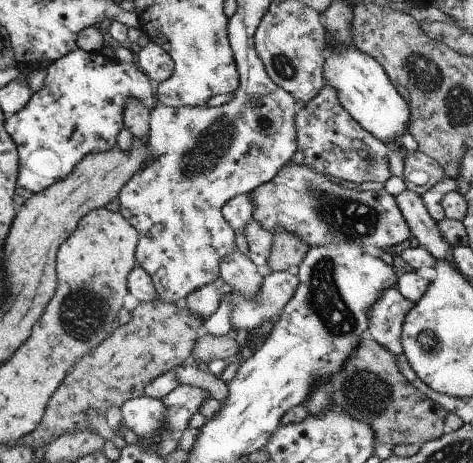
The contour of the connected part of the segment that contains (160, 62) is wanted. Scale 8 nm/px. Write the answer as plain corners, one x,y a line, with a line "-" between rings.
144,40
135,49
134,54
137,68
151,80
163,83
173,75
173,60
160,45

